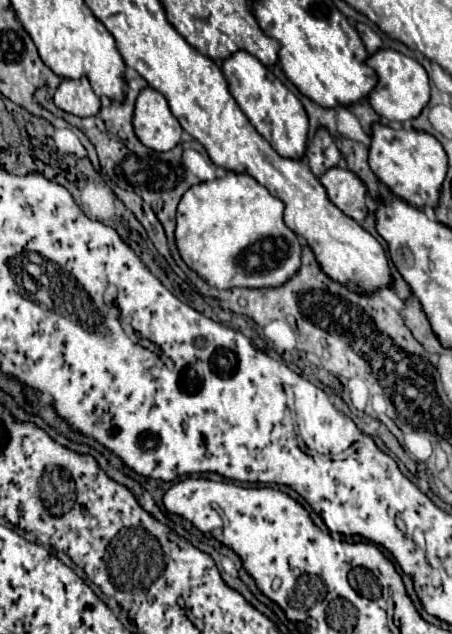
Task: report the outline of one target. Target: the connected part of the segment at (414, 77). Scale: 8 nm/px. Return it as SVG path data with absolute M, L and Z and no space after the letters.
M379 50L377 54L367 58L367 64L377 72L379 84L369 96L371 108L387 122L405 122L405 120L415 120L421 110L429 104L431 98L431 88L429 88L429 78L425 68L415 60L409 58L397 50Z

